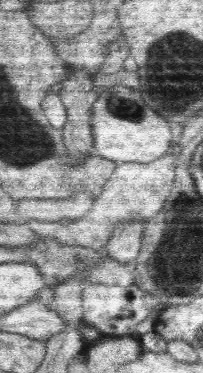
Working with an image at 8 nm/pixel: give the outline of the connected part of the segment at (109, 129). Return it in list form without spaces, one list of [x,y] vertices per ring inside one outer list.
[[[114,84],[92,104],[91,129],[94,154],[115,163],[149,163],[171,151],[171,123],[152,111],[138,89]]]

